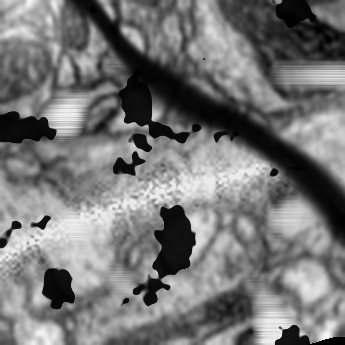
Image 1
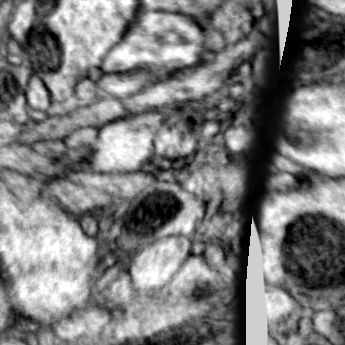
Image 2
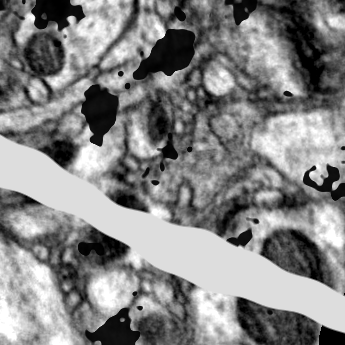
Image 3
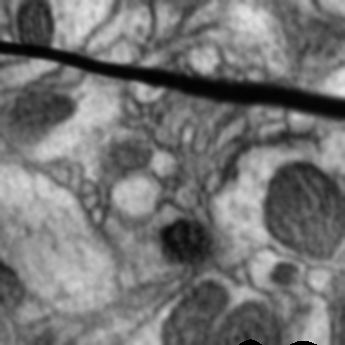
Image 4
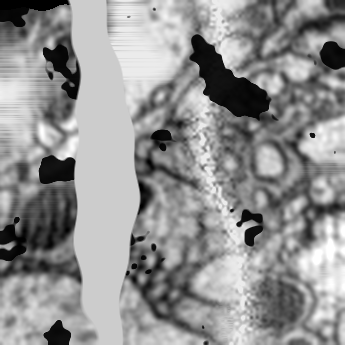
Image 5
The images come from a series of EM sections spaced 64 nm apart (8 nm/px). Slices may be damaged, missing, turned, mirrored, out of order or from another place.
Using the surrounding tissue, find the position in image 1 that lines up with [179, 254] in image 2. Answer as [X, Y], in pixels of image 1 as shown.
[205, 227]

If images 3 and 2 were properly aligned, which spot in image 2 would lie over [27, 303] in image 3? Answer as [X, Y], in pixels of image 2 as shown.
[63, 283]

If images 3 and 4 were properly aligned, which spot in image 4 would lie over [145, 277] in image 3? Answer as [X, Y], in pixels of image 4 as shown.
[169, 184]

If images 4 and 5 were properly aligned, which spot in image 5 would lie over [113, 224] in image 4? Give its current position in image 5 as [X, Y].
[190, 314]

